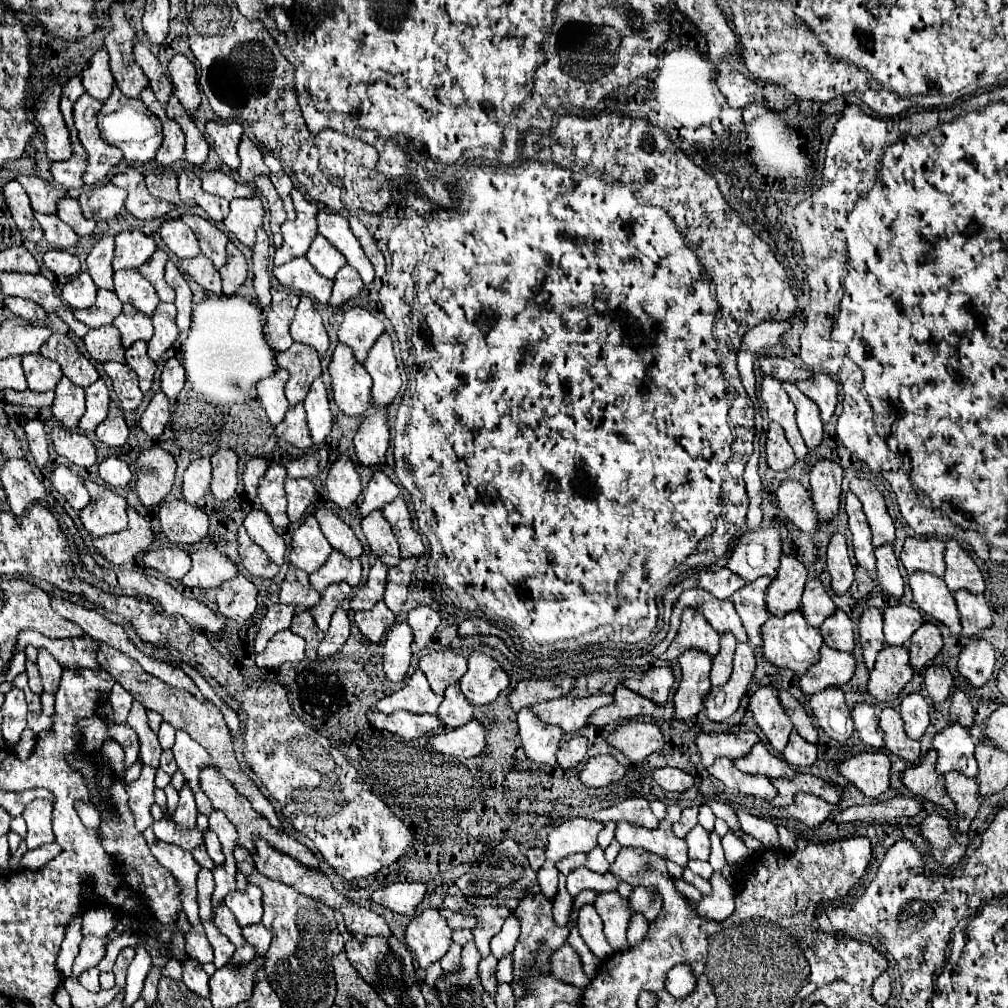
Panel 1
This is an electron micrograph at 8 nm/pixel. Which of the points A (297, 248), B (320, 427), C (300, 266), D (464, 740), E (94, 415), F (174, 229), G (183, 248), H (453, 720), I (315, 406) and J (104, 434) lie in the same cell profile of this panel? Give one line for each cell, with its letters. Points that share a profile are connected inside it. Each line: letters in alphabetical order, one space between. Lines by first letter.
A
B I
C
D
E
F G
H
J

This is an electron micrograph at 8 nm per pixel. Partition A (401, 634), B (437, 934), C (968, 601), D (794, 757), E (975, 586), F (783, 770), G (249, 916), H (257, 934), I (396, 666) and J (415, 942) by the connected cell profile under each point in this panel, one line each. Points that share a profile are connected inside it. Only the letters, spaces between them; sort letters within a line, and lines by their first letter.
A I
B J
C
D
E
F
G
H

